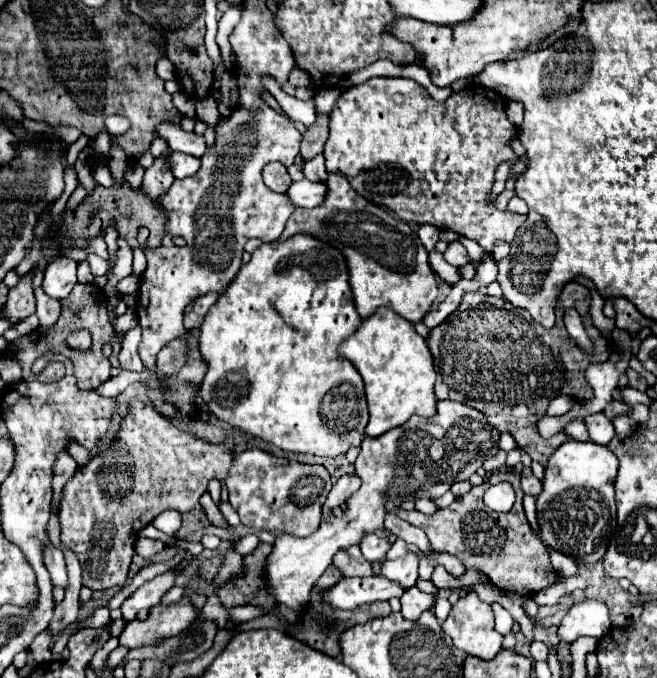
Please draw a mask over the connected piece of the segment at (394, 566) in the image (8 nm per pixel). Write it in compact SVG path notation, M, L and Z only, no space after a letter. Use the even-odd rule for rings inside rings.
M409 553L405 557L393 559L393 561L385 561L383 563L383 577L401 583L403 587L413 587L419 579L417 575L417 567L419 567L419 559L415 557L415 553Z

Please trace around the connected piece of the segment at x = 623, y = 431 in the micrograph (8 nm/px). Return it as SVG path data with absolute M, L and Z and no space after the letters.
M629 415L615 417L615 419L613 419L613 425L615 425L615 433L617 433L617 437L621 437L621 439L633 435L633 431L637 429L637 423L635 423Z

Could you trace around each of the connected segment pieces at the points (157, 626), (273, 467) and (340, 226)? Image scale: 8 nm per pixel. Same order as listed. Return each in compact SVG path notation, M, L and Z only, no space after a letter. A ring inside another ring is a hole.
M183 597L179 603L157 605L151 609L145 621L135 619L127 623L127 627L119 635L119 643L129 649L153 645L157 639L179 635L189 625L193 625L197 617L199 617L199 611L193 607L191 599L187 597Z
M247 449L239 457L233 459L225 485L229 489L229 503L237 509L243 525L247 525L255 531L265 529L271 533L291 533L297 537L307 537L313 531L317 531L317 527L321 523L321 507L331 489L331 475L319 463L309 465L309 463L293 461L287 457L275 457L261 449Z
M331 173L327 179L327 187L329 187L329 193L321 207L317 207L317 209L297 207L295 209L295 213L289 217L289 221L285 225L281 239L289 239L291 235L297 235L297 233L309 233L309 235L341 249L343 255L347 257L347 265L349 265L349 277L351 277L349 283L351 283L351 291L355 297L355 307L363 319L371 317L371 313L375 313L375 309L379 309L379 307L389 307L395 313L399 313L403 319L407 319L411 323L419 323L425 317L425 313L431 309L433 301L437 299L439 285L437 285L435 273L429 267L427 251L425 251L421 239L417 237L415 229L411 225L395 219L387 209L381 209L381 207L365 201L361 195L355 193L355 189L349 185L347 177L343 177L343 175ZM383 215L391 217L389 223L383 219Z

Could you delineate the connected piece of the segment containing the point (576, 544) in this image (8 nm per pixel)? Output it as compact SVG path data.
M569 439L551 455L549 465L545 467L543 491L537 497L537 519L541 539L547 547L581 563L597 563L603 559L609 535L617 525L613 489L617 467L617 457L607 449L607 445L593 441L581 443Z

